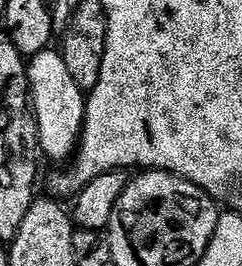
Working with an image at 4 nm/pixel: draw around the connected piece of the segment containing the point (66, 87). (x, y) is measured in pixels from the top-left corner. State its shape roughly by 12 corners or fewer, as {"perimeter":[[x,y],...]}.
{"perimeter":[[61,50],[29,56],[30,106],[43,156],[69,160],[87,96]]}

